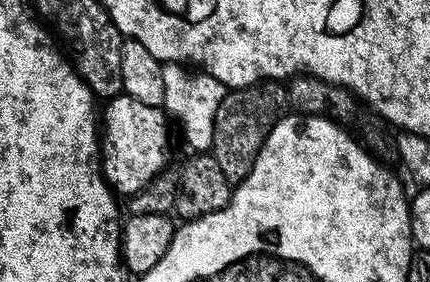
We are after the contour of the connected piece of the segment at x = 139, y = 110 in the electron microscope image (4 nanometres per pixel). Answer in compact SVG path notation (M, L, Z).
M112 96L105 101L106 109L100 112L100 163L102 175L107 184L119 197L135 196L152 177L167 167L166 155L170 152L170 132L166 129L168 116L162 108L144 106L144 102L136 102L136 98Z

